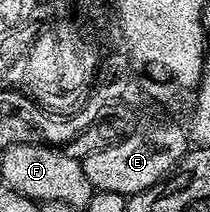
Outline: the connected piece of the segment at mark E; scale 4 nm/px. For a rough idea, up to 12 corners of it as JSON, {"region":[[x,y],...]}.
{"region":[[164,127],[82,161],[93,191],[131,196],[189,149]]}

